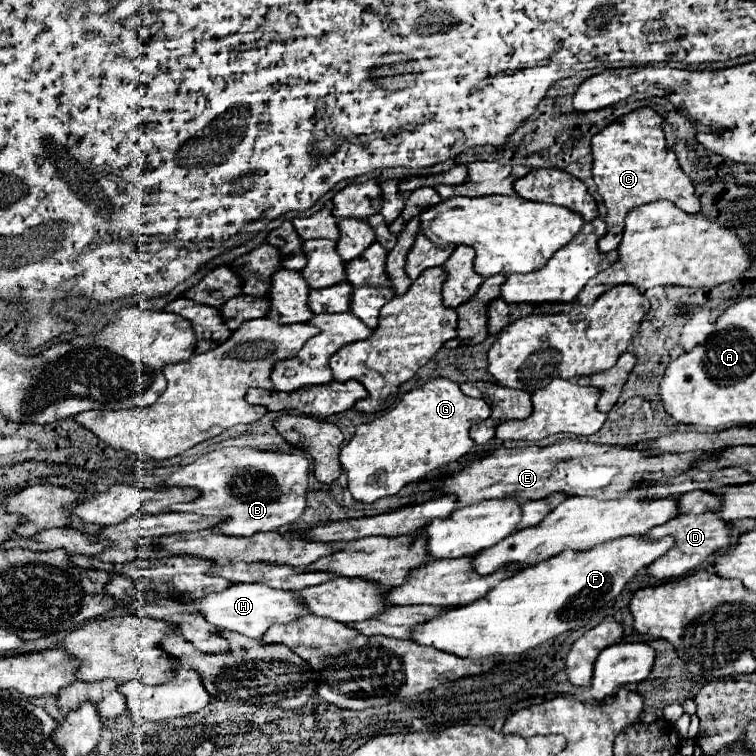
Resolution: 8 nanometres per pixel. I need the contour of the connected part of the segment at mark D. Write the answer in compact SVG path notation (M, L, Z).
M691 491L677 499L677 507L679 507L679 513L673 519L669 519L665 525L653 527L647 533L649 541L663 539L663 537L675 539L675 545L671 547L671 551L667 551L665 555L661 555L661 559L655 559L655 563L649 565L649 575L655 579L683 577L685 573L695 569L699 563L703 563L711 553L729 547L729 537L731 537L729 525L721 521L715 511L719 507L719 499L715 495L705 493L705 491Z

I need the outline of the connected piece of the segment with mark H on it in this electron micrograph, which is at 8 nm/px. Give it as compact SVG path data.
M237 583L227 587L221 593L209 593L195 601L197 613L201 613L211 625L219 629L229 629L235 633L241 633L245 637L261 639L263 633L273 623L289 623L299 619L303 613L307 613L305 605L295 597L293 591L281 591L271 589L261 583Z

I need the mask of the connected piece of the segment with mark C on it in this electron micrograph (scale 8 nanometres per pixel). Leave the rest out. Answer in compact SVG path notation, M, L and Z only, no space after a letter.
M651 107L635 109L615 123L607 125L591 141L593 149L593 179L607 207L607 235L599 241L603 253L615 251L621 243L625 215L639 205L667 199L687 213L699 213L701 203L695 195L693 181L683 173L677 155L667 147L663 133L663 117Z

